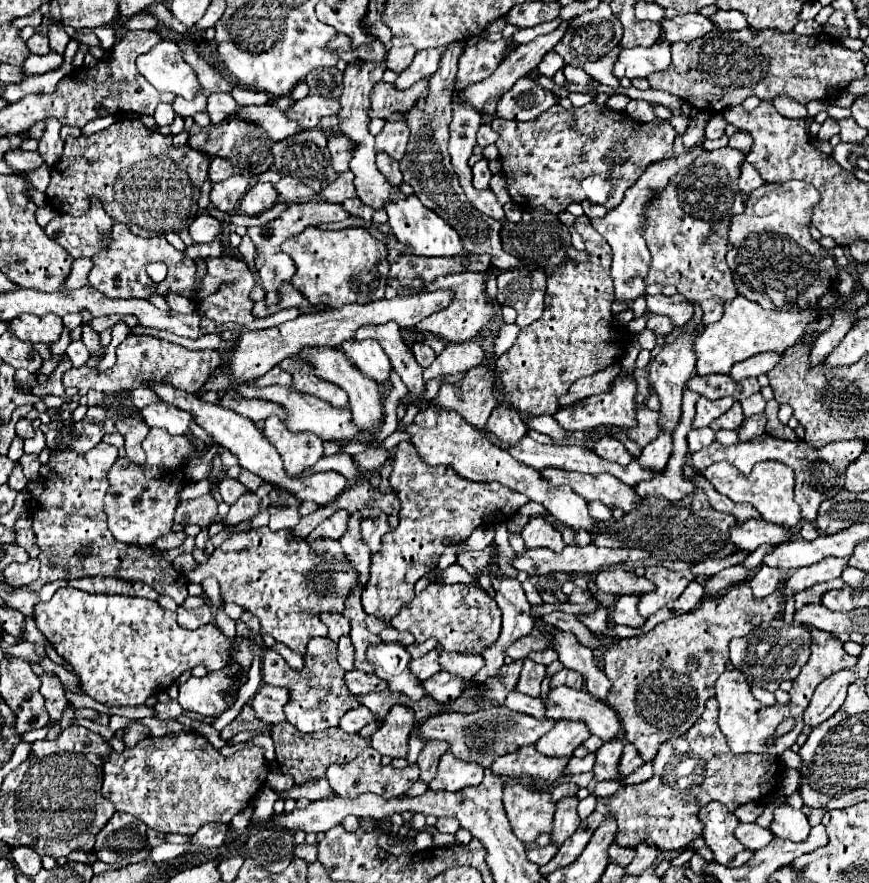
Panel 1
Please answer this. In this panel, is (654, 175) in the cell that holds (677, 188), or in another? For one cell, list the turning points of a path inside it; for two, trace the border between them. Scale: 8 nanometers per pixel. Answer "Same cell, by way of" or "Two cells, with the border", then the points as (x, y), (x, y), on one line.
Two cells, with the border (643, 232), (647, 225), (647, 204), (661, 190), (668, 186), (670, 179), (676, 173), (686, 169), (691, 162), (694, 162), (707, 151)

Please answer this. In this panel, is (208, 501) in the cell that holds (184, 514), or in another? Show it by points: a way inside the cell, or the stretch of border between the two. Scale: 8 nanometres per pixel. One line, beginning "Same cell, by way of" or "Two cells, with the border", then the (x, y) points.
Same cell, by way of (196, 504)

